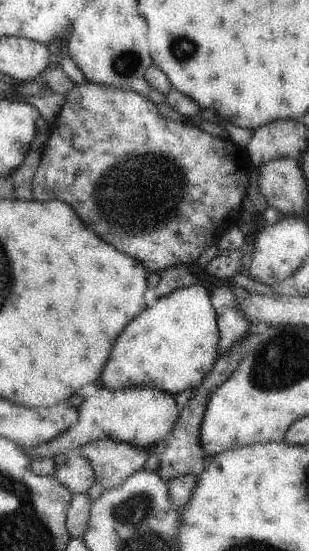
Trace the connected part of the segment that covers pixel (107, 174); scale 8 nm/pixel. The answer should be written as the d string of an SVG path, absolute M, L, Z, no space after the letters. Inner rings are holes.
M86 82L84 85L75 85L75 88L67 93L66 103L56 115L56 123L50 127L50 133L42 138L42 158L36 176L33 180L33 195L36 202L49 202L58 200L70 205L80 221L88 225L104 243L110 243L114 249L120 249L122 253L128 253L130 257L138 260L149 274L162 273L172 266L187 265L197 261L200 255L216 244L229 230L230 226L236 226L241 221L244 212L242 202L250 192L251 173L254 167L251 165L249 155L245 149L232 143L229 139L213 137L208 132L190 123L178 123L163 117L156 108L156 104L135 92L124 92L121 88Z

